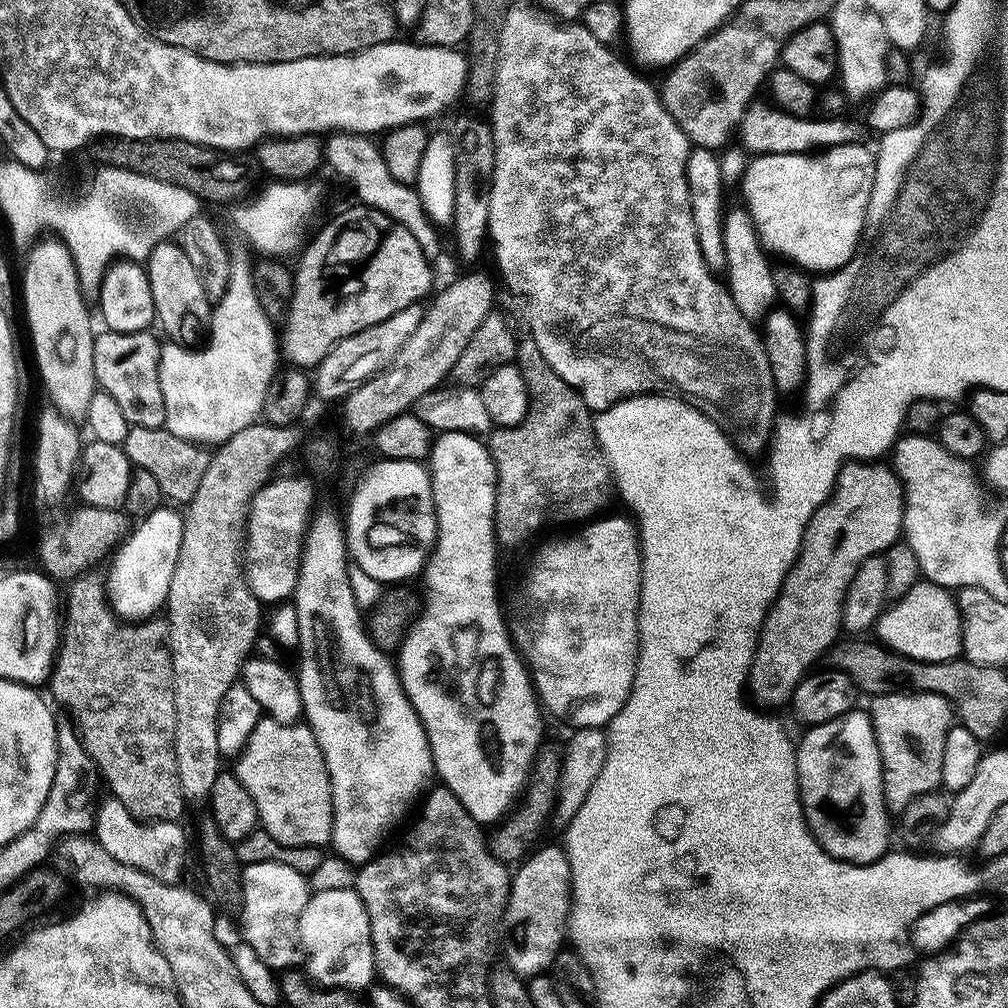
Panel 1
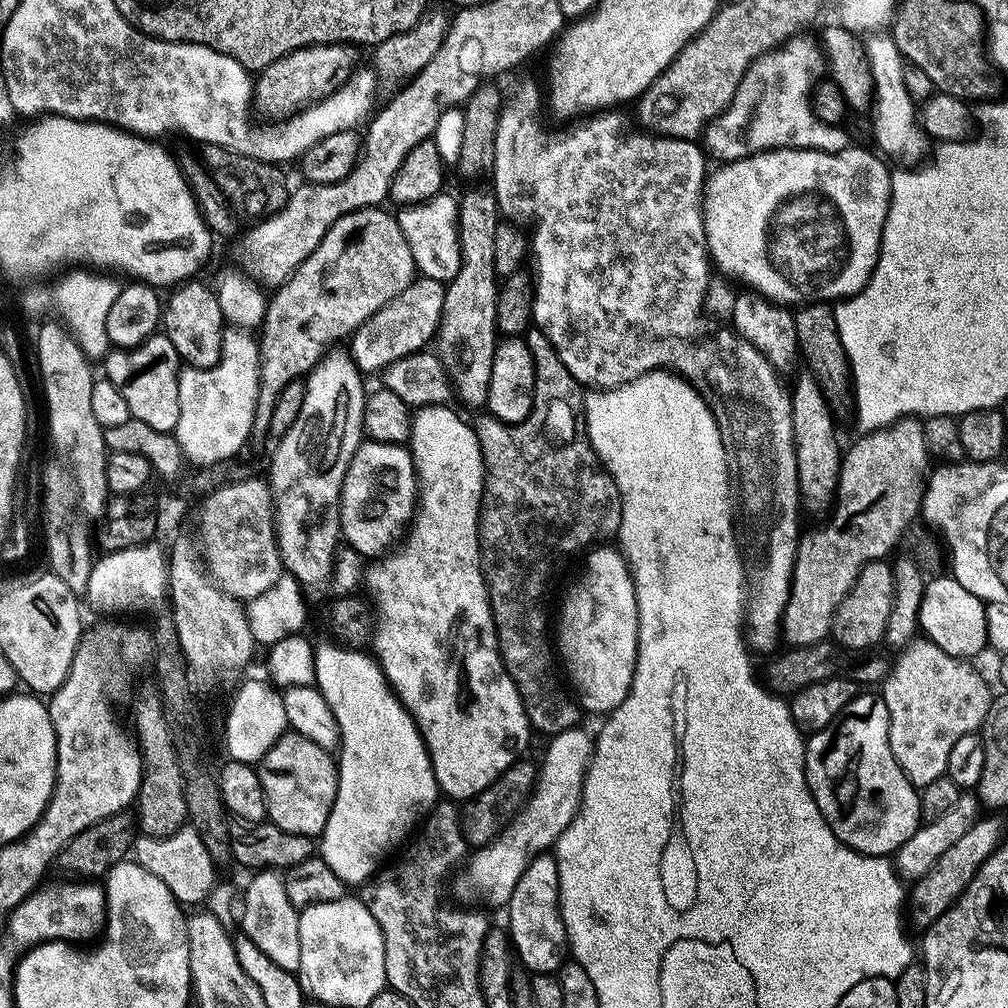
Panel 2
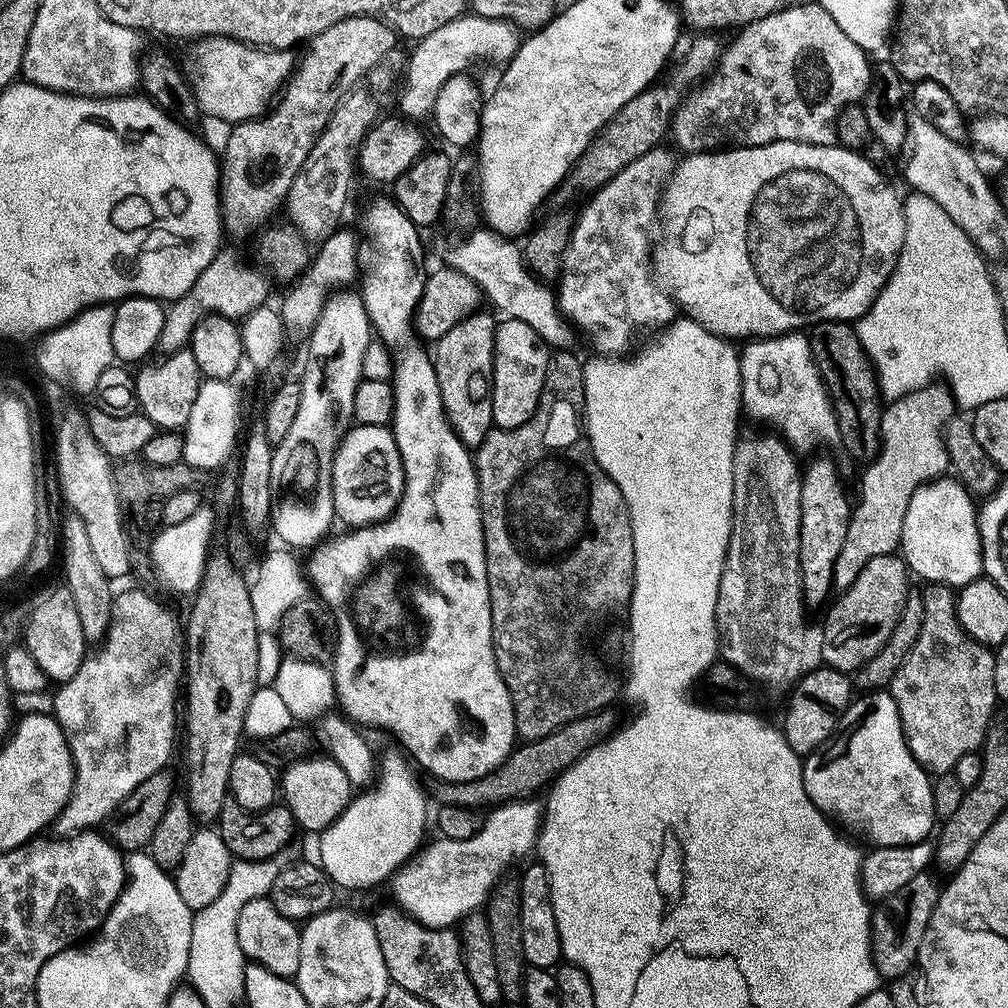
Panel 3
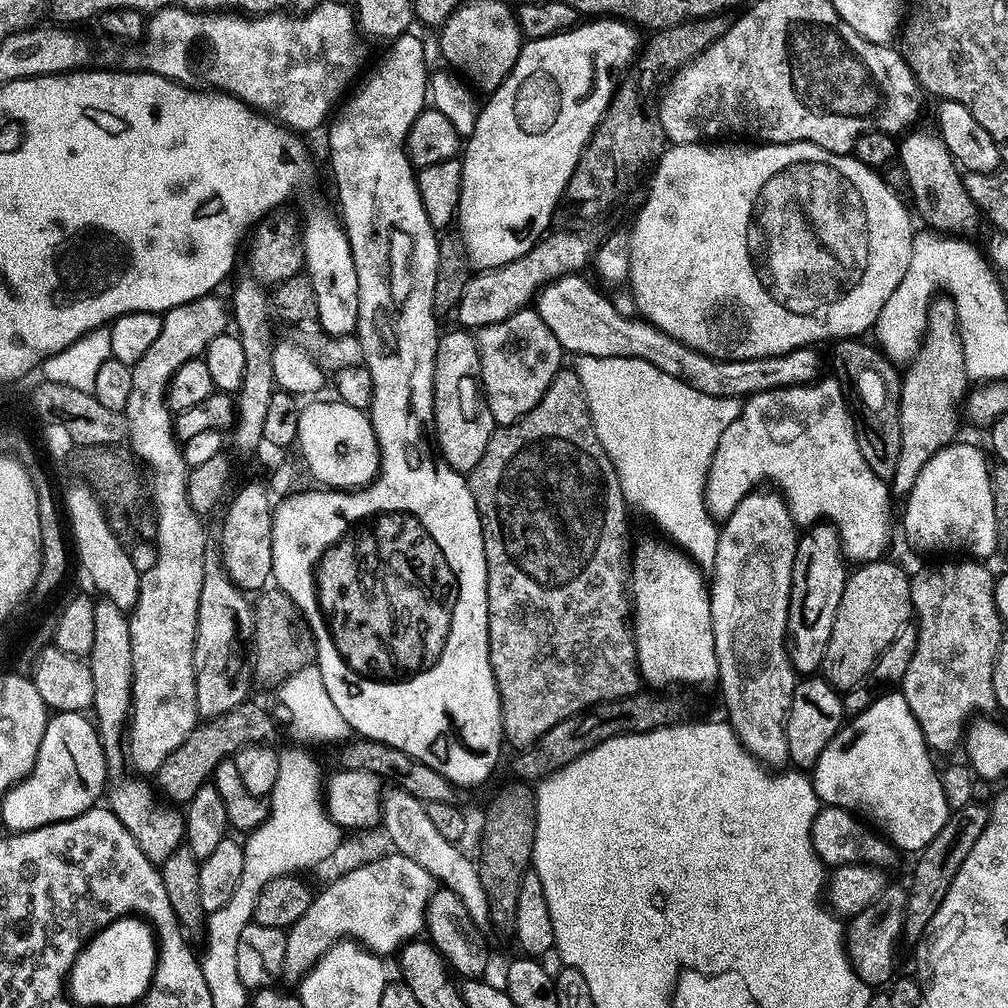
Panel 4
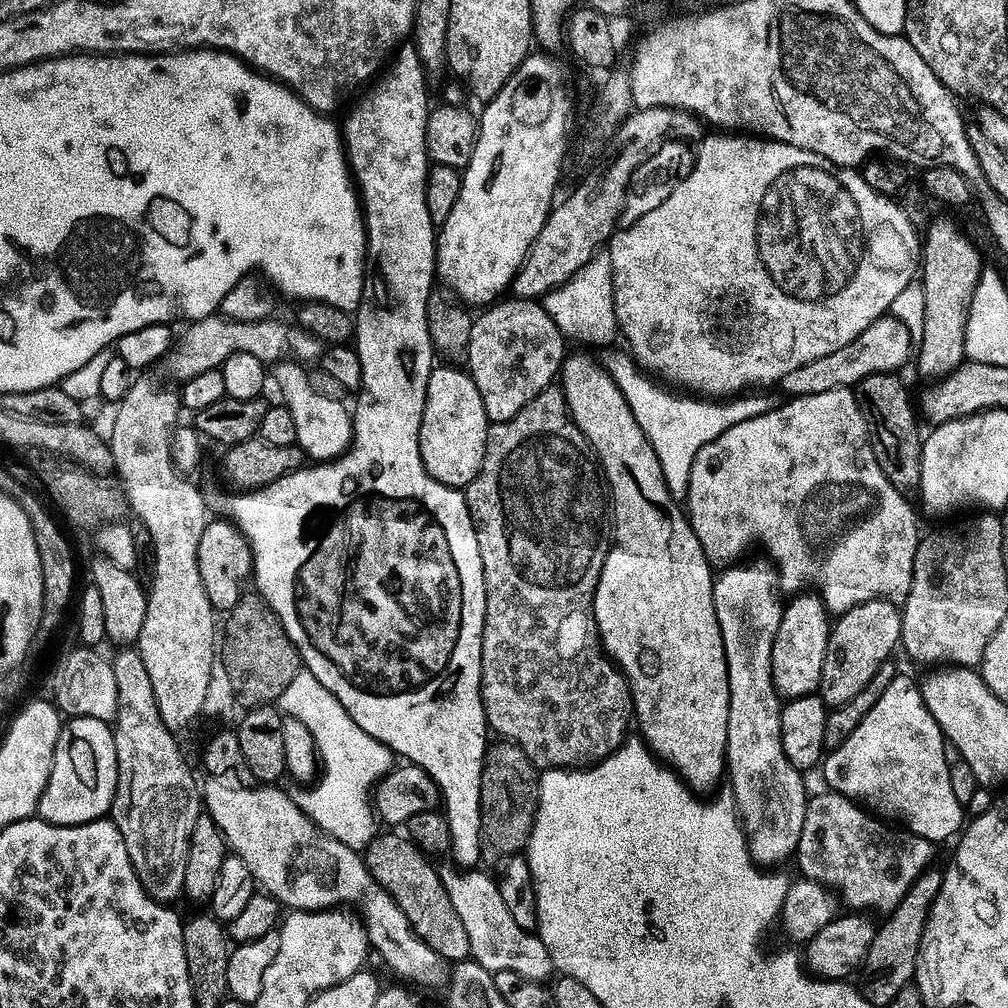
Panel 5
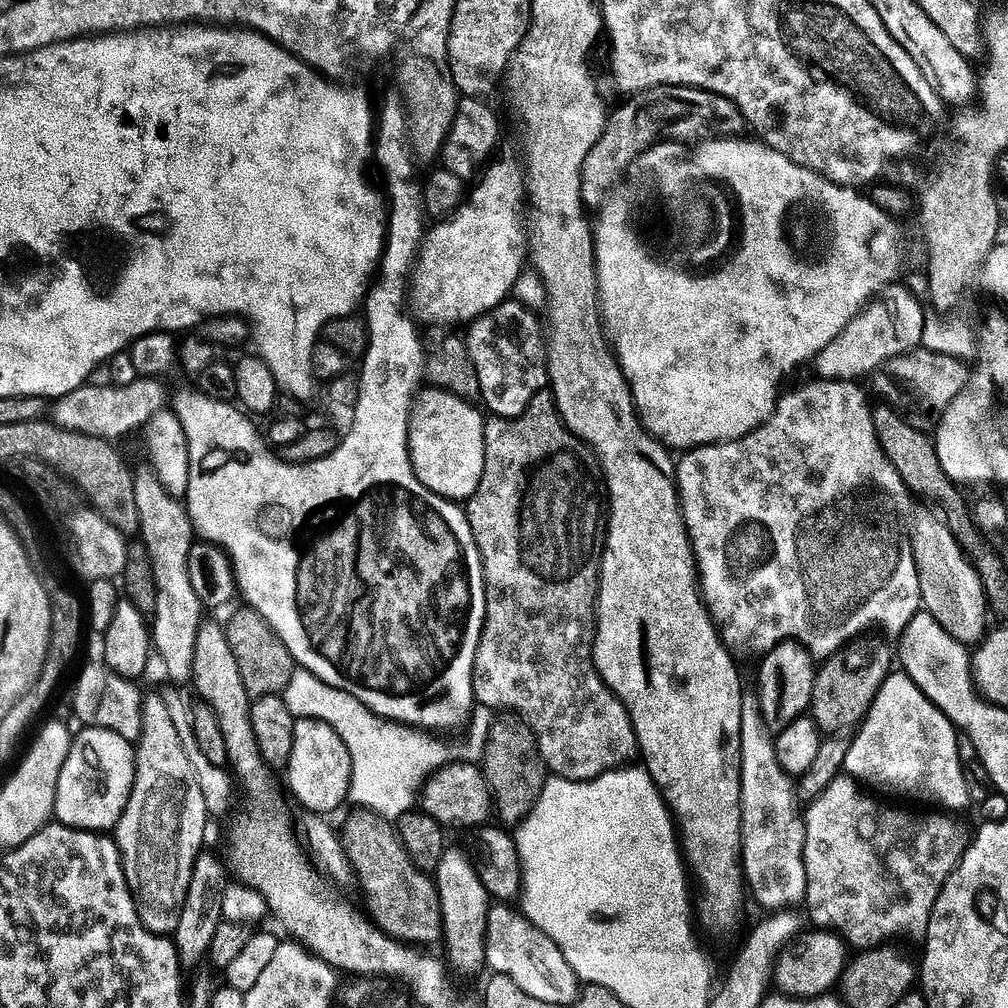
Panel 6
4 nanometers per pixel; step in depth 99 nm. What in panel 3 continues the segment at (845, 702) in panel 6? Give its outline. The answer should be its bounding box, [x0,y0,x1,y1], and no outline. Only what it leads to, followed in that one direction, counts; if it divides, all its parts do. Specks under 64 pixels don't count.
[821,554,912,676]

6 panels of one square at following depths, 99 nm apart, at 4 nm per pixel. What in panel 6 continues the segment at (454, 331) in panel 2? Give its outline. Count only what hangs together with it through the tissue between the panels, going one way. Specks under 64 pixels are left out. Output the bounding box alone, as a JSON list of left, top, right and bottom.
[408,386,486,502]

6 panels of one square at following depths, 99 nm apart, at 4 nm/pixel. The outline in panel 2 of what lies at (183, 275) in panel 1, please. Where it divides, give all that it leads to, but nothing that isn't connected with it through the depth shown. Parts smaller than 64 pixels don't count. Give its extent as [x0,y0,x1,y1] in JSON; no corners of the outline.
[162,282,226,368]

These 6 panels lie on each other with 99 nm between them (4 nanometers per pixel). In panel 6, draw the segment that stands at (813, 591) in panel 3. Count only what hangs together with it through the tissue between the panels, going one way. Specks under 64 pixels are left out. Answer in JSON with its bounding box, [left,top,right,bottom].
[756,640,817,732]

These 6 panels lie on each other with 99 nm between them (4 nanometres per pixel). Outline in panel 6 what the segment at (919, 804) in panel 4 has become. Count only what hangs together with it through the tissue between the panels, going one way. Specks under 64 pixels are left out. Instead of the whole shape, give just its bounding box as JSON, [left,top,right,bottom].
[843,671,972,814]

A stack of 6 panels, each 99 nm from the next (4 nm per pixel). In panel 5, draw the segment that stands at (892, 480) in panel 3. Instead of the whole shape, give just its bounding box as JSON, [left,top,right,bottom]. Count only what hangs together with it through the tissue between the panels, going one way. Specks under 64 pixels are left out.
[918,220,986,378]

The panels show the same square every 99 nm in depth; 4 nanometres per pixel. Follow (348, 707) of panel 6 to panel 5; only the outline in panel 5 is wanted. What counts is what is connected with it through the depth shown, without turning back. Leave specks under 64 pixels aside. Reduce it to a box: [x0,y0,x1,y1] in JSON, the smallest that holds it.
[278,670,394,853]

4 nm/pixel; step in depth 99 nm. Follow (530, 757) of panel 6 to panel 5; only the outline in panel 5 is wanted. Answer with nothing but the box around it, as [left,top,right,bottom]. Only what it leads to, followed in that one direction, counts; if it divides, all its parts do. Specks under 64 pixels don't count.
[482,742,540,858]

